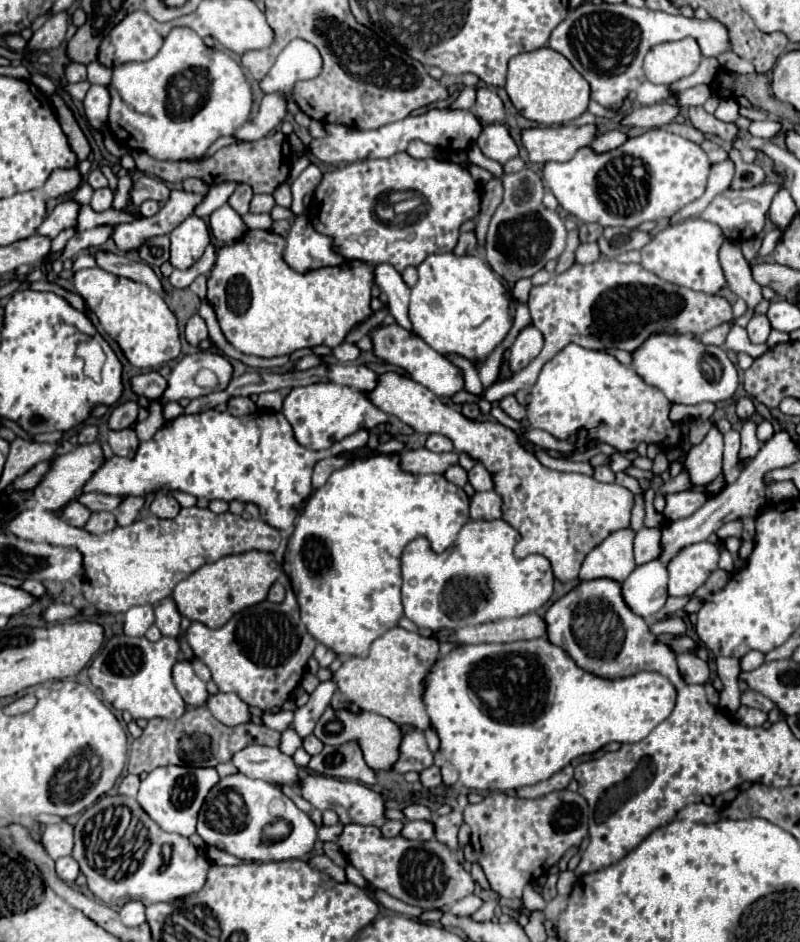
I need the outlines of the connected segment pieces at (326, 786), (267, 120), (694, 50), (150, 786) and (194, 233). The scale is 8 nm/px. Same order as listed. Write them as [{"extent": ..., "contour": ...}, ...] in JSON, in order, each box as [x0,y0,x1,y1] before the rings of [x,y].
[{"extent":[298,774,386,826],"contour":[[[306,774],[298,780],[298,788],[304,800],[308,800],[314,808],[318,810],[334,810],[340,816],[342,824],[376,824],[382,826],[386,822],[384,818],[384,800],[380,798],[380,794],[372,792],[368,786],[362,786],[358,782],[348,782],[348,780],[338,780],[338,778],[330,778],[330,776],[322,776],[322,774]]]},{"extent":[236,94,288,142],"contour":[[[264,94],[256,116],[252,120],[248,120],[236,132],[236,136],[242,142],[252,142],[252,140],[264,138],[266,134],[270,134],[276,126],[280,126],[284,122],[286,114],[288,114],[288,100],[284,94]]]},{"extent":[644,38,702,84],"contour":[[[694,38],[664,42],[654,46],[644,60],[646,78],[654,84],[670,84],[690,76],[702,60],[700,46]]]},{"extent":[138,766,220,836],"contour":[[[164,766],[152,770],[140,784],[138,804],[142,810],[166,832],[192,836],[196,832],[198,812],[208,792],[220,782],[216,768],[194,768],[194,766]]]},{"extent":[170,214,210,270],"contour":[[[192,214],[172,230],[170,242],[170,264],[178,270],[188,270],[210,244],[210,230],[202,218]]]}]

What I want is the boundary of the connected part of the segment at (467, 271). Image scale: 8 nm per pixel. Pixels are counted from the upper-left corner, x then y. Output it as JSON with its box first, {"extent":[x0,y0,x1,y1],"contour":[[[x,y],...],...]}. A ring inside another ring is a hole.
{"extent":[410,254,514,360],"contour":[[[430,254],[418,264],[418,282],[410,296],[410,320],[416,336],[440,354],[486,360],[508,334],[514,322],[514,308],[502,282],[486,260],[478,256]]]}

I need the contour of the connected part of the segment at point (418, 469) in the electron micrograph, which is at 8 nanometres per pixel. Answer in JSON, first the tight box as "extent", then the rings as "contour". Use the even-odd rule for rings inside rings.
{"extent":[400,448,458,474],"contour":[[[418,448],[400,454],[400,468],[408,474],[444,474],[456,462],[458,452],[436,454],[426,448]]]}

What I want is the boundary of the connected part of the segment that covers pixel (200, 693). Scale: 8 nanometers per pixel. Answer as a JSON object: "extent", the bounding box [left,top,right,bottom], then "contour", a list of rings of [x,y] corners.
{"extent":[172,660,210,708],"contour":[[[188,660],[184,662],[178,662],[172,670],[172,678],[174,678],[174,684],[180,692],[180,696],[184,698],[186,706],[188,708],[196,708],[196,706],[204,706],[210,698],[208,690],[206,690],[206,684],[194,674],[192,666]]]}

